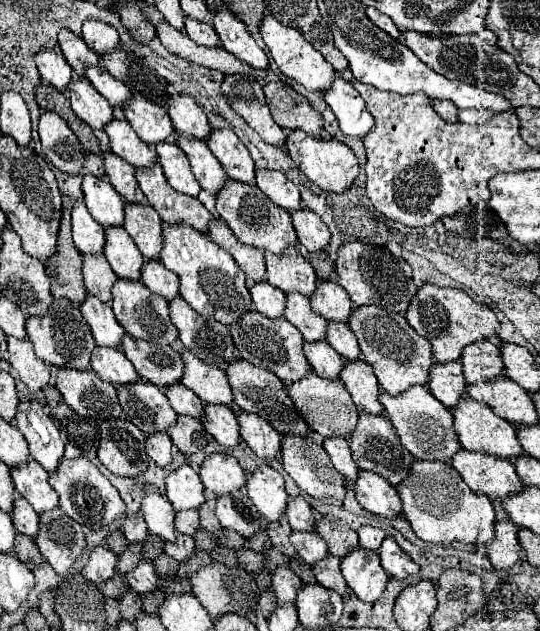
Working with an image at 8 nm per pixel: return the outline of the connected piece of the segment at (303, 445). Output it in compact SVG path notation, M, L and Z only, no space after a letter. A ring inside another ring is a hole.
M285 436L283 438L283 454L281 462L285 472L295 480L295 484L307 492L309 496L323 500L323 498L333 498L333 500L343 500L345 498L345 478L333 468L331 458L325 454L323 446L319 446L313 438L301 438L301 436Z

